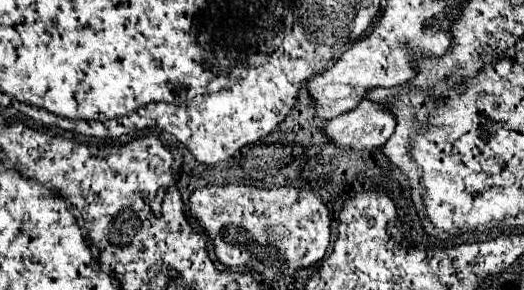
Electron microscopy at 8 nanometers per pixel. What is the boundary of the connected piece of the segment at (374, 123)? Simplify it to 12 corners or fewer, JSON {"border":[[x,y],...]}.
{"border":[[364,98],[326,124],[354,150],[384,146],[396,126],[390,104]]}

